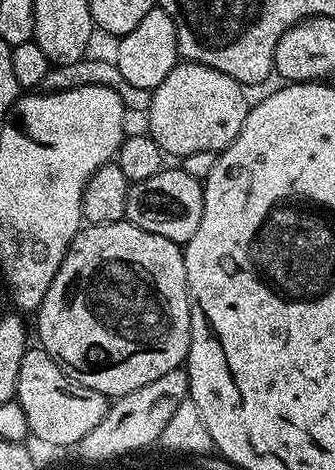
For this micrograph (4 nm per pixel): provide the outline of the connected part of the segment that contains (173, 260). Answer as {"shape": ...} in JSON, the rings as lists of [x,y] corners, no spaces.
{"shape":[[[126,220],[96,226],[87,224],[80,229],[79,235],[69,244],[61,260],[61,268],[57,268],[57,276],[53,276],[53,284],[49,284],[49,292],[45,292],[45,300],[41,300],[37,311],[37,317],[39,317],[38,345],[71,377],[71,381],[85,388],[93,388],[93,392],[101,392],[109,400],[114,400],[129,392],[137,392],[137,388],[145,388],[145,384],[153,384],[153,380],[165,376],[165,372],[178,370],[186,363],[191,343],[192,313],[193,303],[187,288],[185,260],[180,243],[165,240],[165,236],[157,236],[153,232],[145,232],[145,228],[137,228]]]}

